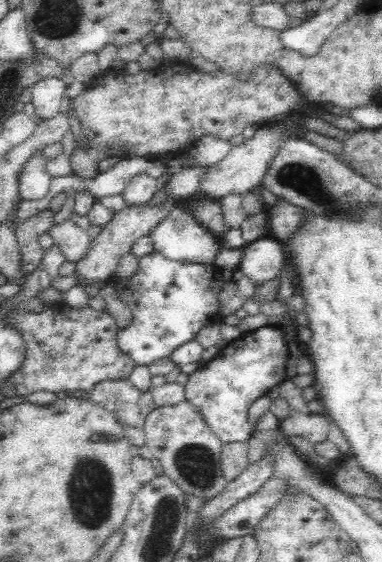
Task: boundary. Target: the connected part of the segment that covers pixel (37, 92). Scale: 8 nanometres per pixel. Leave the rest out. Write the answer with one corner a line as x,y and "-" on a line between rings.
60,77
42,79
30,87
33,94
31,103
38,121
48,121
60,113
66,89
66,81

